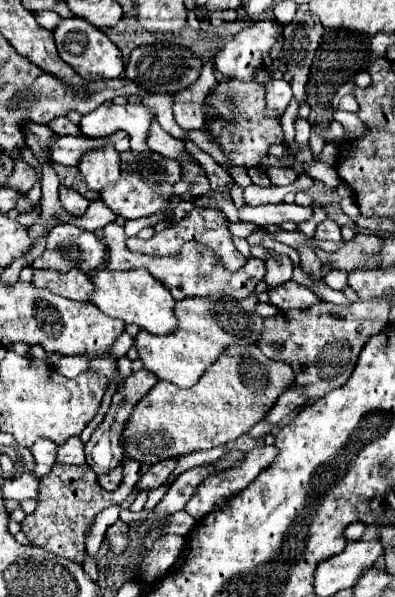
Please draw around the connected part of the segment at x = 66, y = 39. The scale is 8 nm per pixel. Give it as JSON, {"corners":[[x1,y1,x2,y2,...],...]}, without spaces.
{"corners":[[64,19,60,25,54,29,54,41,58,55,62,61,66,61,80,77,84,79,106,79,106,77,120,77,124,71,124,61,120,49,94,25,90,25,84,19]]}

